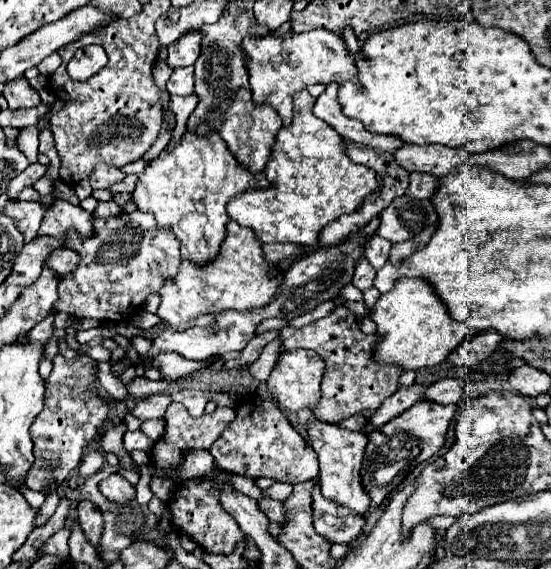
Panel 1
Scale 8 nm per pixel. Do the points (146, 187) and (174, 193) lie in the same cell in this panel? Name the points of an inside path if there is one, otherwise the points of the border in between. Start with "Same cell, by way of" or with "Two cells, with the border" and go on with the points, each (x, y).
Same cell, by way of (160, 189)

